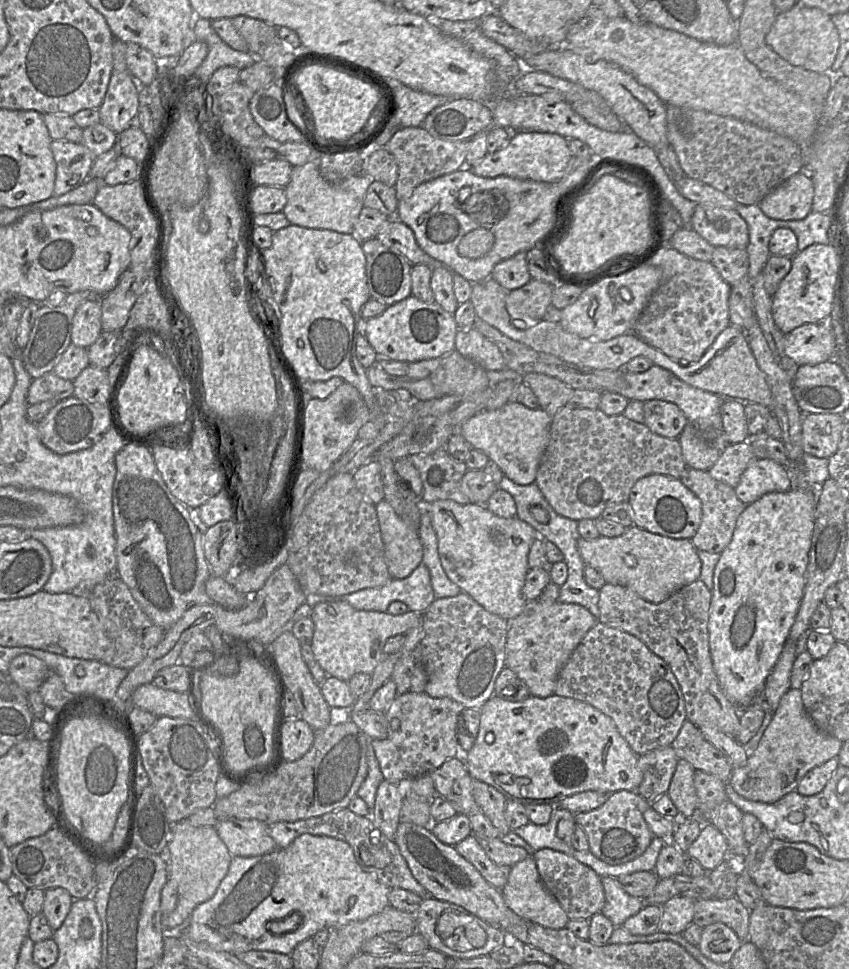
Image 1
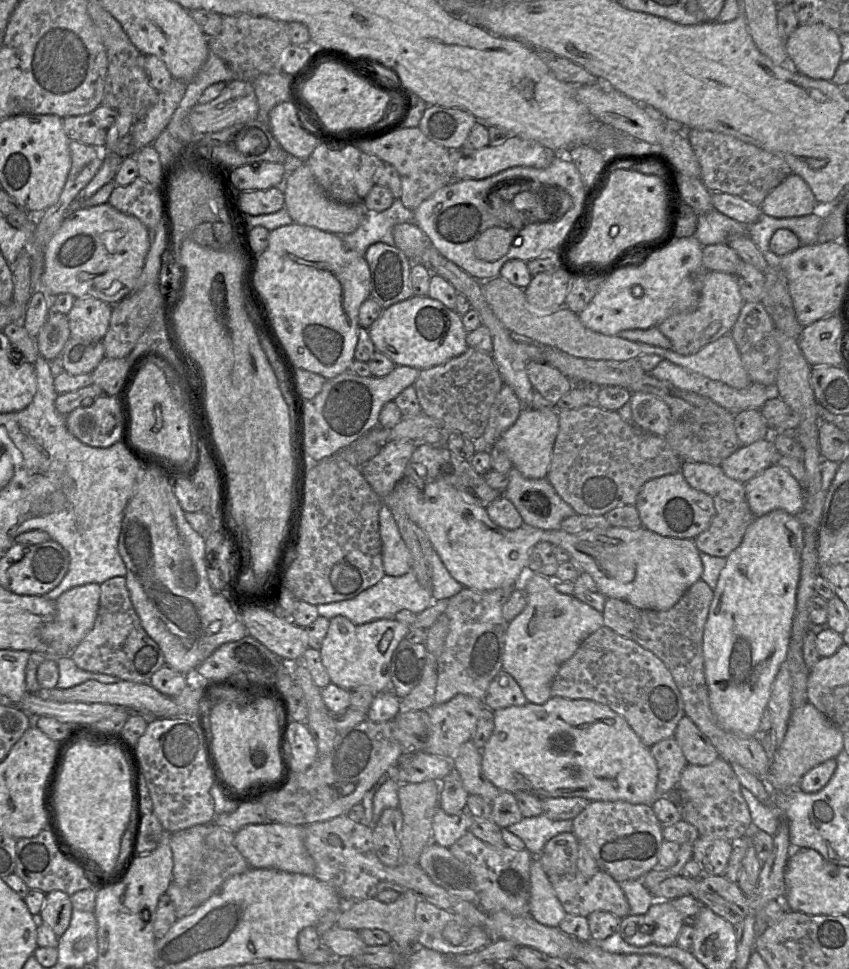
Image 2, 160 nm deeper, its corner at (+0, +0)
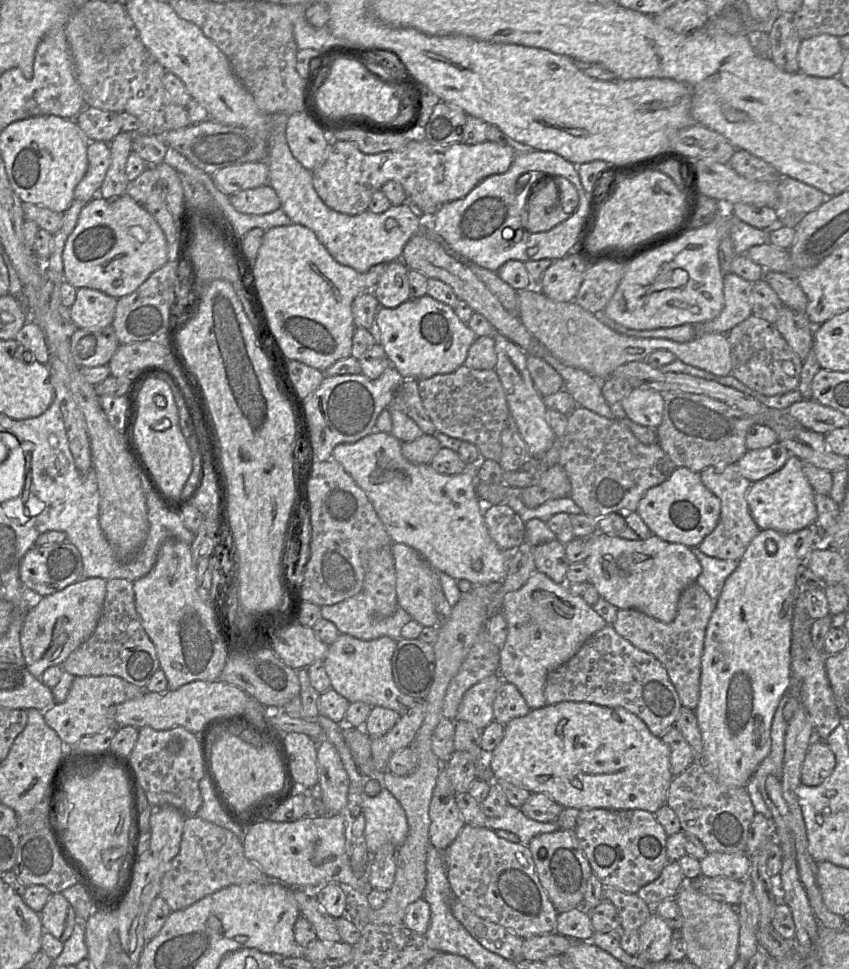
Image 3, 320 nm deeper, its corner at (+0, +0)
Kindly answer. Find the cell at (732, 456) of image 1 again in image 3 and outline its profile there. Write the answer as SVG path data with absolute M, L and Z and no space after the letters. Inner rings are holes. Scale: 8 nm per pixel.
M776 442L766 448L747 450L737 465L741 474L754 483L782 468L790 455L784 445Z

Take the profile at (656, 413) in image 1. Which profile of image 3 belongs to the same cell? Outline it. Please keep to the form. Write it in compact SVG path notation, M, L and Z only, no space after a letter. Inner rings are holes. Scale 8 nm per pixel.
M635 388L620 403L634 423L656 429L662 422L664 399L658 391Z

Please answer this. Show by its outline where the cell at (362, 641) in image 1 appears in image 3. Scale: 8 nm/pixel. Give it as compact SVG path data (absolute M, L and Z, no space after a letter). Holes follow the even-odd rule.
M339 634L337 639L329 645L324 658L332 688L350 703L360 701L370 706L391 709L400 715L406 714L417 700L402 693L394 682L392 656L397 642L389 636L362 640L349 634Z

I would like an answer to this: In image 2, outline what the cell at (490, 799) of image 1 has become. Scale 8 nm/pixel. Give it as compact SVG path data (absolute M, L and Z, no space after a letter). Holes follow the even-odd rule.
M472 740L461 745L456 757L450 761L459 772L463 786L469 795L479 795L492 804L500 790L485 777L482 771L482 752Z

